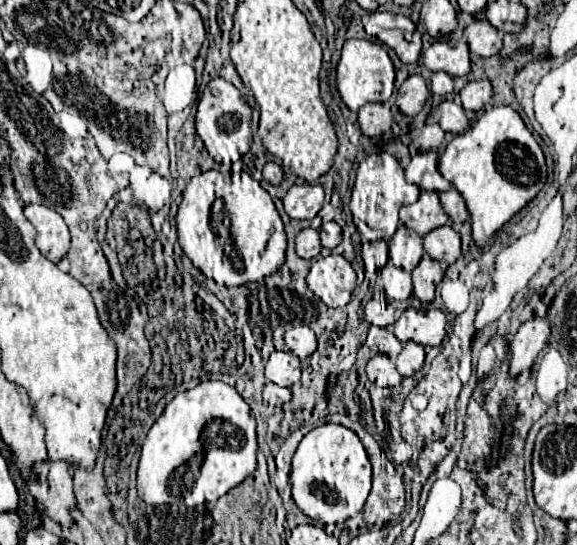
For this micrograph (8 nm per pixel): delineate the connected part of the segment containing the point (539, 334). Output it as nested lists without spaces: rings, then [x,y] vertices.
[[[533,318],[519,328],[519,332],[515,334],[509,346],[509,352],[511,352],[509,374],[511,376],[519,376],[523,370],[533,366],[537,354],[547,346],[549,332],[551,330],[545,318]]]

